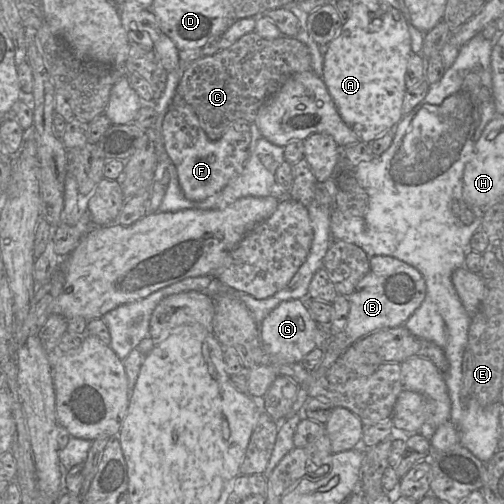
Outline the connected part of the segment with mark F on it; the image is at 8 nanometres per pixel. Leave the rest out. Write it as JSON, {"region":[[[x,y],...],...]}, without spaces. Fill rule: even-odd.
{"region":[[[176,93],[163,120],[161,134],[165,150],[177,170],[181,190],[184,196],[191,201],[203,201],[221,191],[233,177],[243,171],[250,156],[251,130],[249,123],[237,120],[227,128],[219,140],[211,141],[201,127],[193,108]]]}

